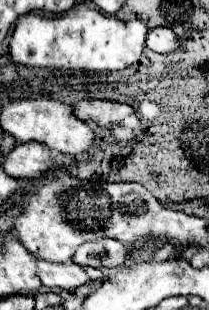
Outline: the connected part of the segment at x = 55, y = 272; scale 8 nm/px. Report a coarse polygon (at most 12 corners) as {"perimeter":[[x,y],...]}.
{"perimeter":[[37,260],[47,288],[77,288],[89,276],[75,262]]}

